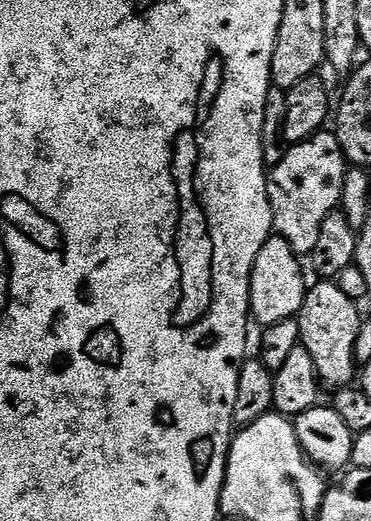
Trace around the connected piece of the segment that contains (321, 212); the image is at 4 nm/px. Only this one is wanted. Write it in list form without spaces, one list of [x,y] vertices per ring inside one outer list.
[[[332,132],[311,134],[306,140],[289,145],[284,151],[284,159],[271,167],[268,199],[272,224],[275,233],[288,241],[296,255],[311,255],[315,251],[322,220],[340,205],[342,184],[349,168],[350,163]]]

